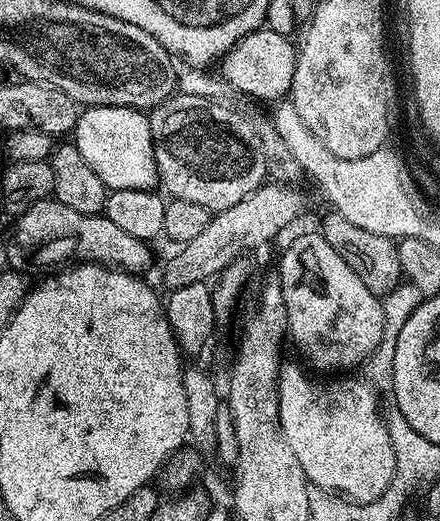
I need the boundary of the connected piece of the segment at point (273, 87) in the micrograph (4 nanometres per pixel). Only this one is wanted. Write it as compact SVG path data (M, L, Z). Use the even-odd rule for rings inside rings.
M260 26L231 47L230 52L222 59L221 76L237 90L251 96L255 102L261 102L261 100L282 101L293 86L297 48L294 43L292 45L291 43L293 43L292 37L273 34L273 30Z

